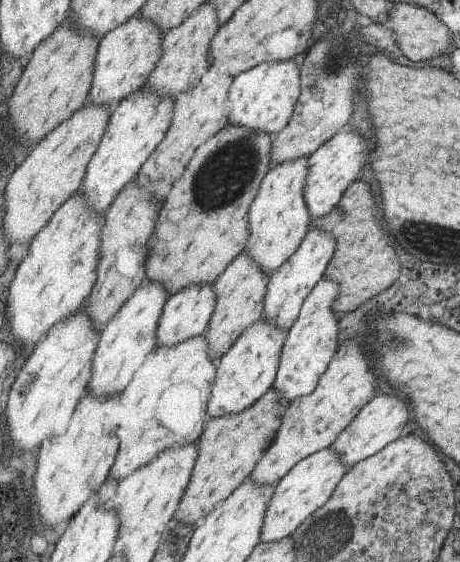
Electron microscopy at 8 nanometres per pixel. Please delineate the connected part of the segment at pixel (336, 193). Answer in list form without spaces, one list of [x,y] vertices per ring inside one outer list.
[[[349,126],[337,133],[330,141],[327,141],[316,153],[310,156],[310,177],[306,183],[306,205],[312,213],[312,217],[324,217],[336,208],[344,193],[350,185],[361,177],[362,167],[371,159],[370,145],[366,136],[354,131]]]

